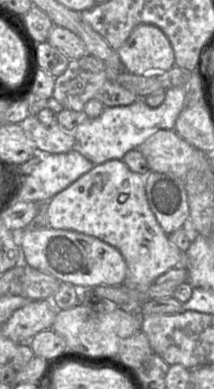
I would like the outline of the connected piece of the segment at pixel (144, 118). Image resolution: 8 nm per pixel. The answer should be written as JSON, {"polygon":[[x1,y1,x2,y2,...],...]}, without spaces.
{"polygon":[[176,86,166,90,164,101,156,108,149,107,144,98,125,106,105,107,100,116,83,120,74,130,75,148,94,165,112,159,121,160,132,149,138,148,147,138,158,130,173,130,180,112,184,108,186,86]]}

